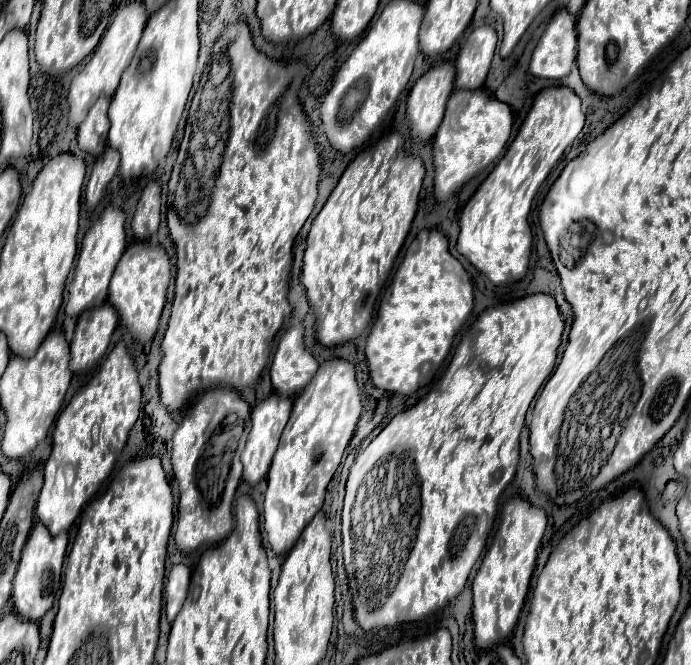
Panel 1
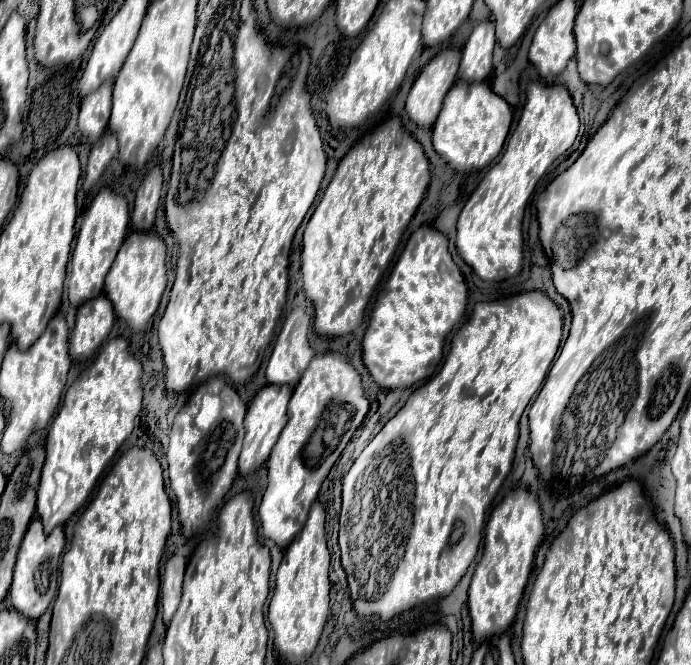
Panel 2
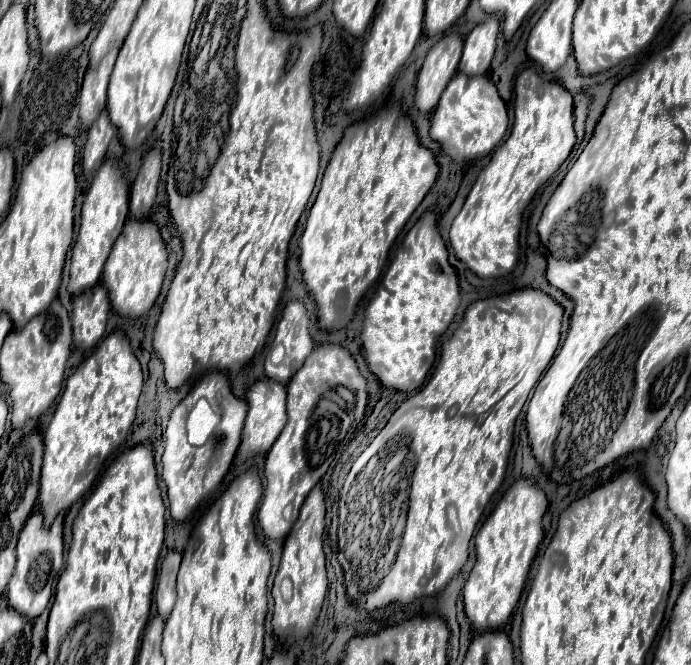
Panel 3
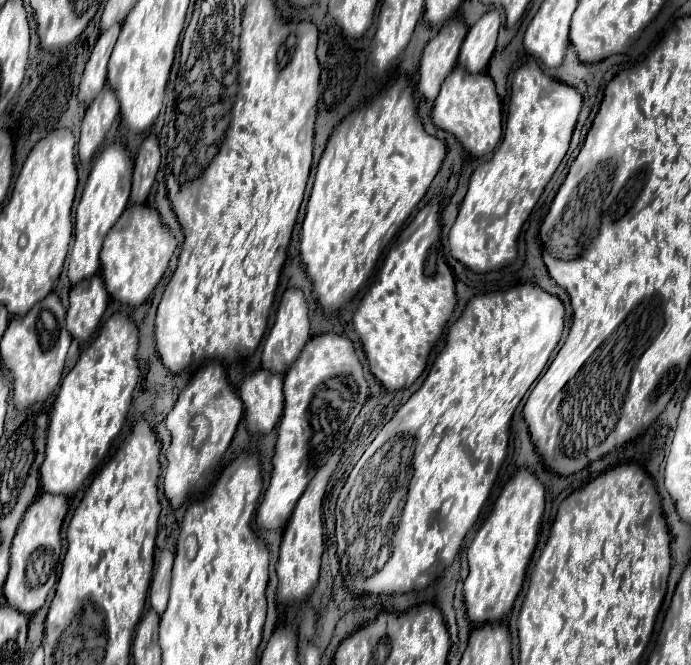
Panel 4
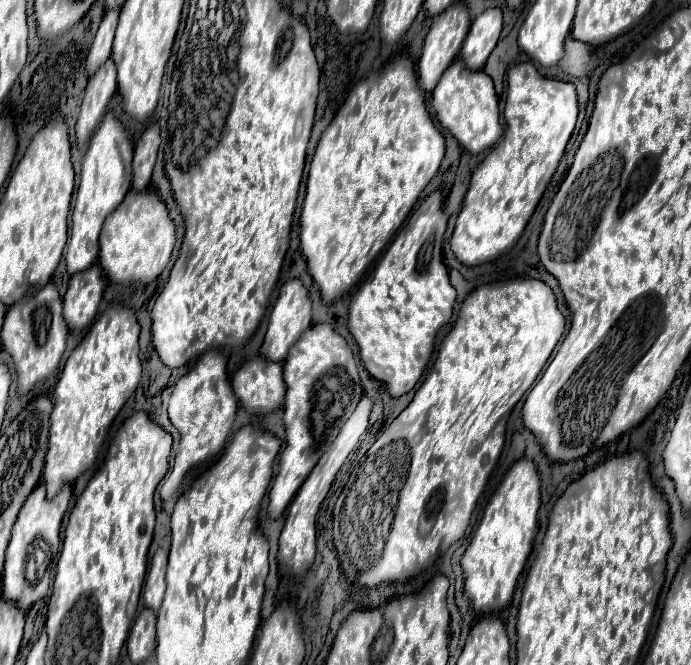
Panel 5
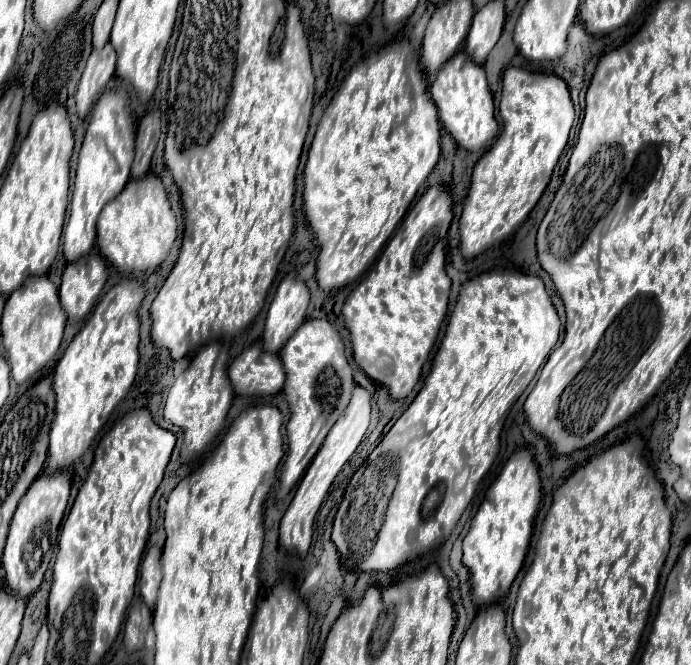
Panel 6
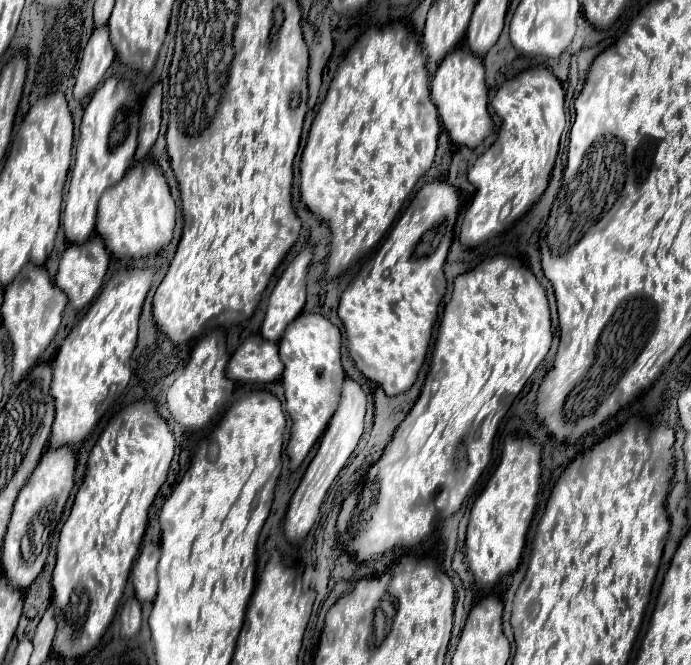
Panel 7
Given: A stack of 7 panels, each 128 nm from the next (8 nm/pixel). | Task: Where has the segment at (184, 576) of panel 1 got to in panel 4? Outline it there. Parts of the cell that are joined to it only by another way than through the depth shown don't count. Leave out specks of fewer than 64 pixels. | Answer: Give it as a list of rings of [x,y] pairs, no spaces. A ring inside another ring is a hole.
[[[162,550],[158,566],[156,566],[152,582],[150,582],[150,606],[158,614],[162,614],[166,610],[166,604],[168,604],[172,562],[174,562],[174,554],[170,550]]]

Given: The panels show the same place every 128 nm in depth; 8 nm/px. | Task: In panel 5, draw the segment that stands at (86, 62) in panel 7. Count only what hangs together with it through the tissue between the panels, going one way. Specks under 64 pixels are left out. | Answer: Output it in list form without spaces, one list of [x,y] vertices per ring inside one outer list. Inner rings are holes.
[[[108,58],[98,68],[96,76],[88,78],[88,86],[84,90],[84,100],[76,124],[76,138],[80,146],[84,146],[90,140],[100,118],[106,114],[108,100],[112,98],[114,90],[116,90],[116,64],[112,58]]]

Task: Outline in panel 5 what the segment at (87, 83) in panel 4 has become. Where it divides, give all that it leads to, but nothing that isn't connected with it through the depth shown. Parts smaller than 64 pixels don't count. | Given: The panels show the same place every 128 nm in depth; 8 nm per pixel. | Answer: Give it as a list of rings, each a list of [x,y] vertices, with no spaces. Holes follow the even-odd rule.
[[[112,8],[112,10],[104,12],[104,18],[102,18],[102,22],[98,26],[96,38],[92,42],[92,48],[90,48],[90,54],[88,54],[88,60],[86,60],[88,74],[96,72],[96,68],[110,56],[114,30],[116,30],[116,24],[118,24],[118,12],[120,12],[118,8]]]

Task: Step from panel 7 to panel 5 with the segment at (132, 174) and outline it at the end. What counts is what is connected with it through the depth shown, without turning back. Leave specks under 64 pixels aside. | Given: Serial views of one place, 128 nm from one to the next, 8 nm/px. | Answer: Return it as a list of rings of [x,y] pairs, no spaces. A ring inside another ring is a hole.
[[[154,188],[144,192],[128,192],[124,204],[108,216],[104,232],[100,232],[100,266],[112,282],[142,282],[148,284],[162,274],[176,244],[176,226]]]

